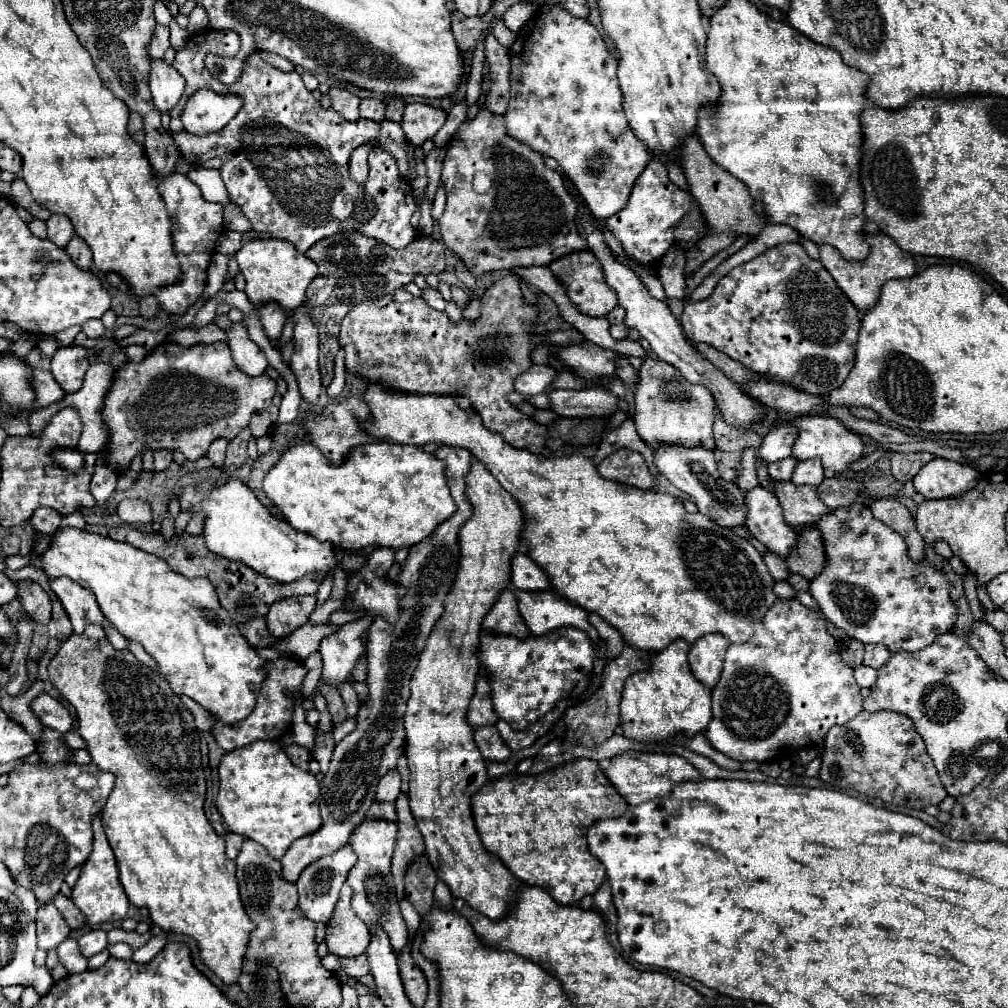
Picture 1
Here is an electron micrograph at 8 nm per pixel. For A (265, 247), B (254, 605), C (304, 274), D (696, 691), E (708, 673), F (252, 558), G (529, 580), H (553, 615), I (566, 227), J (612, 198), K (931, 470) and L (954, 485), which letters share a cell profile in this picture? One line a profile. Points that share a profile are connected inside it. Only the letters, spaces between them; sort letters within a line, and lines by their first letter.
A C
B
D
E
F
G
H
I
J
K L

